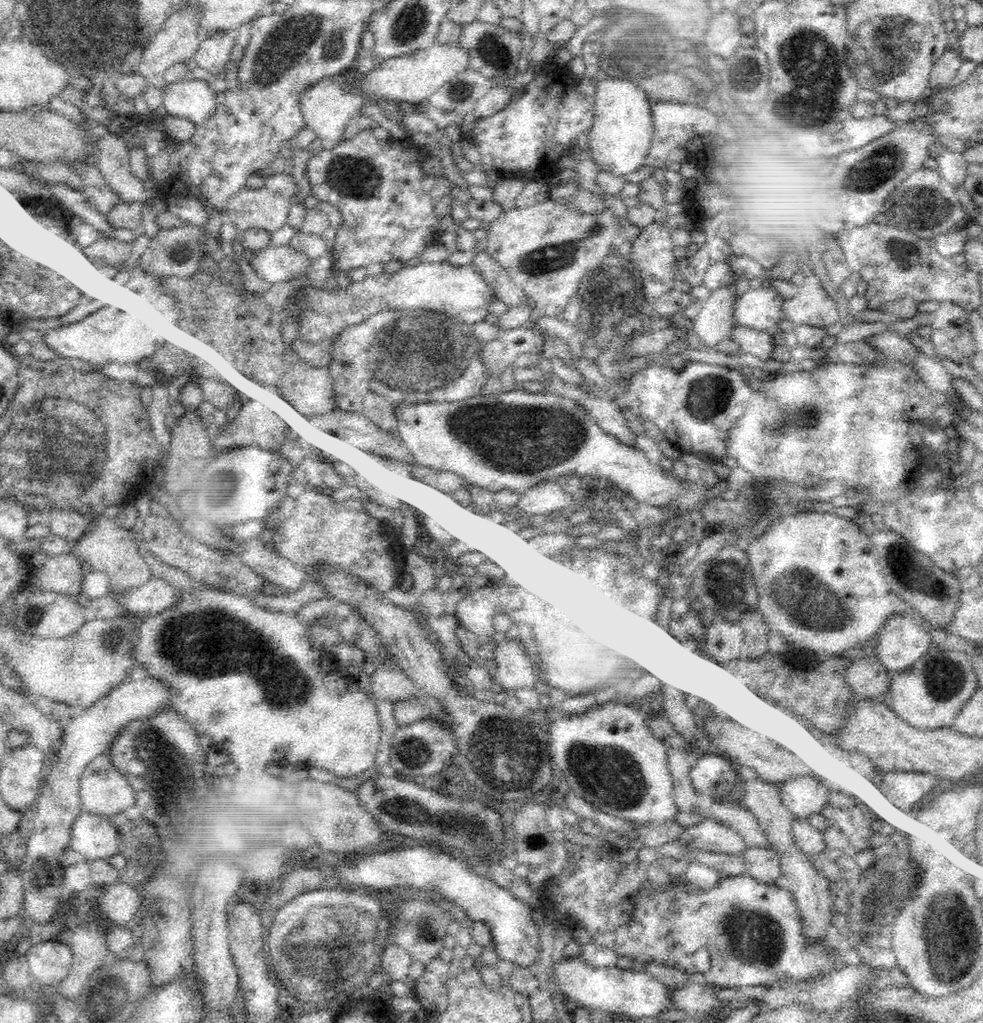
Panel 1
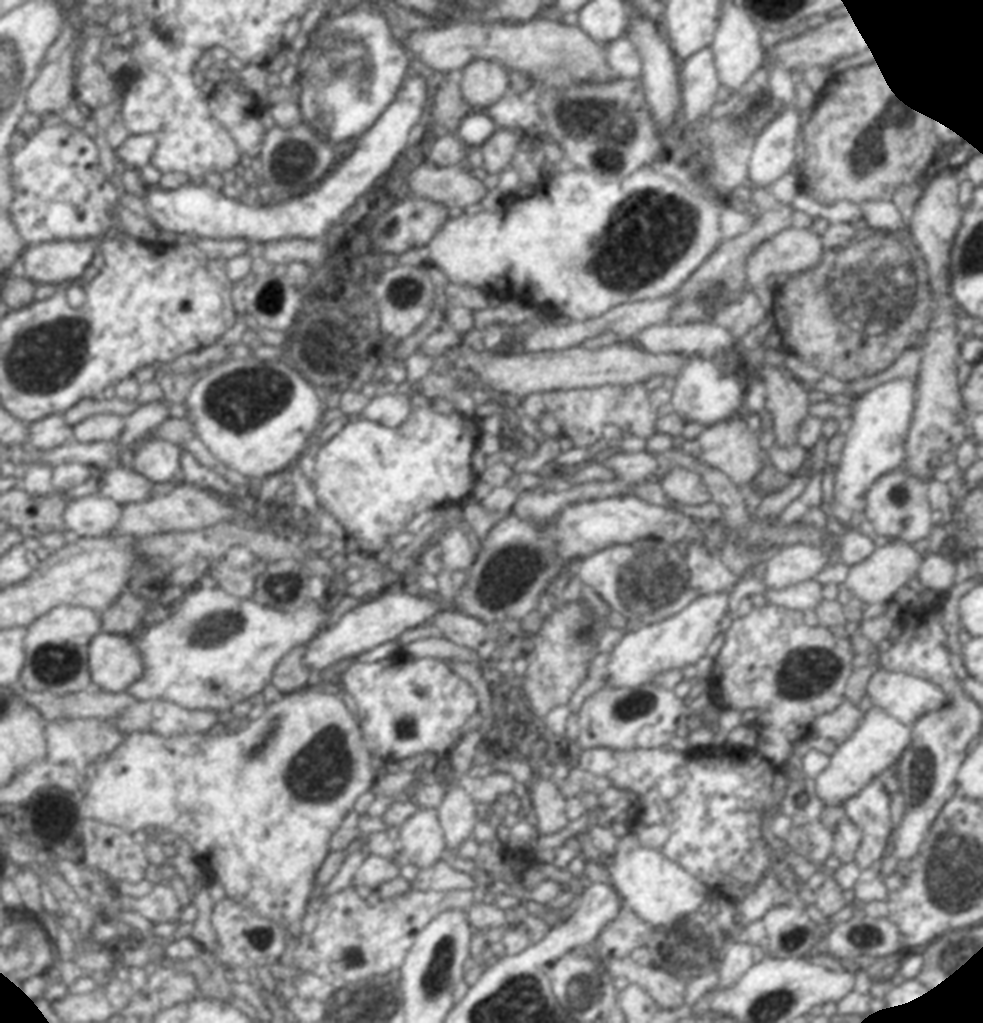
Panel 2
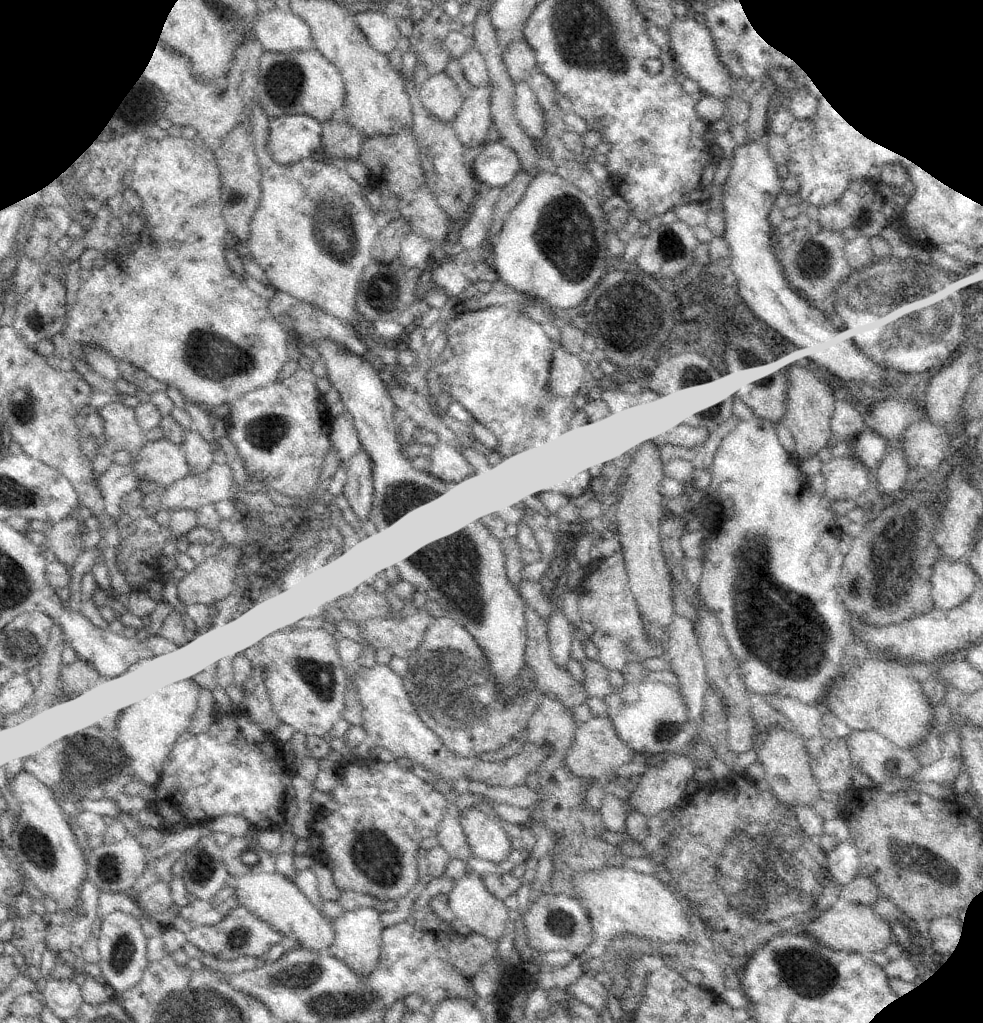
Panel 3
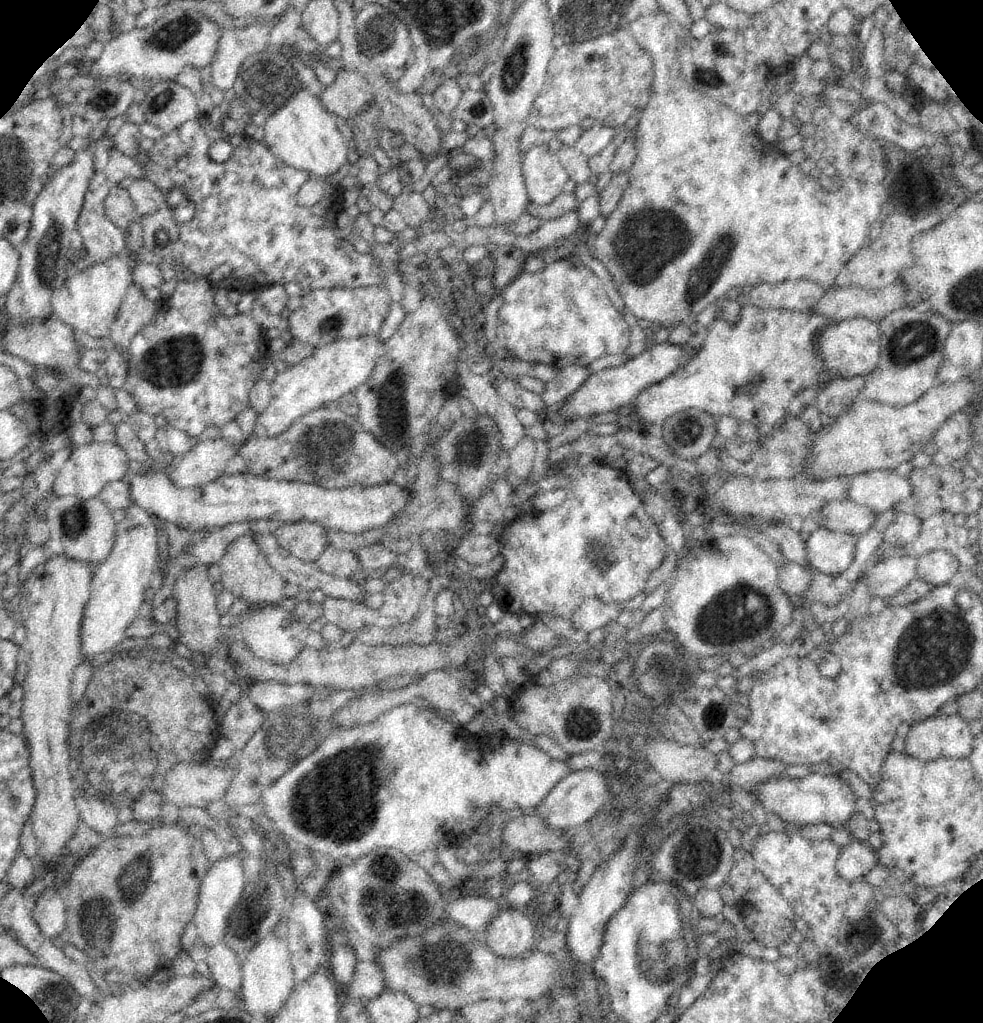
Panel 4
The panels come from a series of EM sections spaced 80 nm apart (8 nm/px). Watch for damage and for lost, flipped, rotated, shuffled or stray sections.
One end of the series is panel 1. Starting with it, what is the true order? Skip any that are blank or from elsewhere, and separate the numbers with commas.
1, 3, 2, 4

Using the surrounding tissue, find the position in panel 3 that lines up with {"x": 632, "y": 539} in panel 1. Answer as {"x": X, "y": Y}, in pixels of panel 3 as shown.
{"x": 421, "y": 375}

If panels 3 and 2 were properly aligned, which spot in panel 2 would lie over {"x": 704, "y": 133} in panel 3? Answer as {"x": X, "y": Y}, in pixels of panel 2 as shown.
{"x": 147, "y": 254}

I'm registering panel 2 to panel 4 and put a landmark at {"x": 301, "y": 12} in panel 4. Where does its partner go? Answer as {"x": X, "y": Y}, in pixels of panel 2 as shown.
{"x": 659, "y": 1020}

